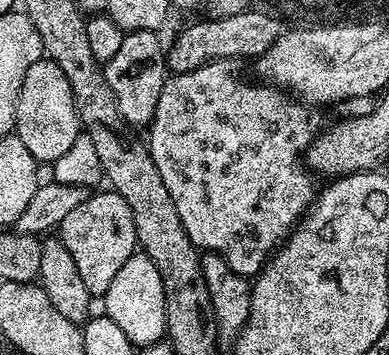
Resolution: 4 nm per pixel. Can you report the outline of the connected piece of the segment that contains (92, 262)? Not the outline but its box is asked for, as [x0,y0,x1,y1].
[58,190,138,297]

